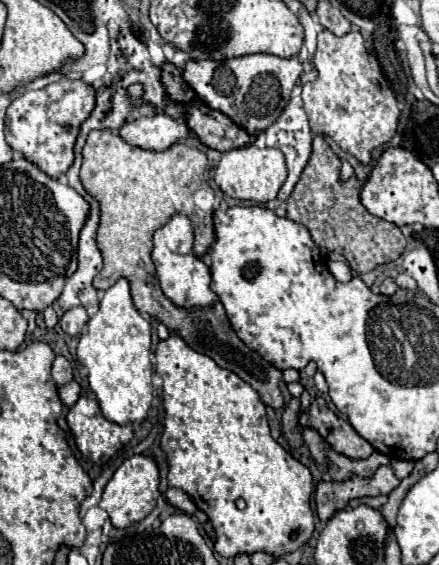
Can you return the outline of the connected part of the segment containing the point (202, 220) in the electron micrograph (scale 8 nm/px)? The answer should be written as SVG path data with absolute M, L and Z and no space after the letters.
M92 130L86 138L84 150L82 150L82 168L80 168L80 180L90 196L94 196L100 204L100 224L96 230L96 244L104 258L104 268L94 278L92 286L96 290L108 290L116 284L118 278L126 278L130 282L130 292L134 306L140 314L154 316L156 320L164 322L170 332L176 332L182 336L188 346L192 346L196 352L208 354L216 360L218 366L232 370L238 374L244 382L248 382L258 394L260 400L266 406L282 408L284 396L280 392L280 378L282 370L266 362L260 354L254 350L248 350L248 346L236 336L236 332L230 326L230 320L224 312L214 312L206 308L178 308L172 304L164 292L160 290L150 250L152 250L152 234L168 218L176 212L188 214L194 226L194 252L198 256L204 256L204 252L214 242L214 226L212 226L212 206L214 206L215 194L208 188L204 172L208 170L206 154L190 148L186 144L172 144L170 148L162 152L144 150L138 146L132 146L124 142L118 134L112 134L108 130Z

